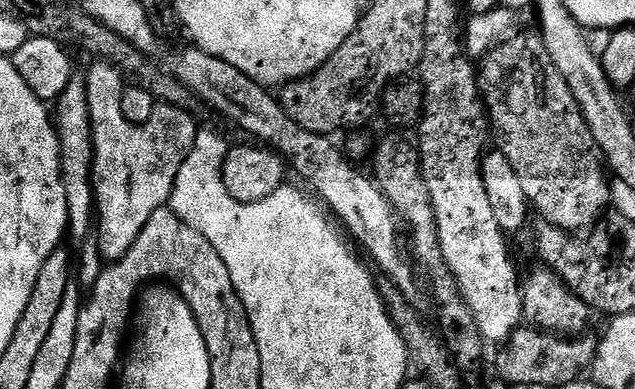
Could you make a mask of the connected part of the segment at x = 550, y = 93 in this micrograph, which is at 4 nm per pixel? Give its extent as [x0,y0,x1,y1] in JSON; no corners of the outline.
[478,32,611,234]

